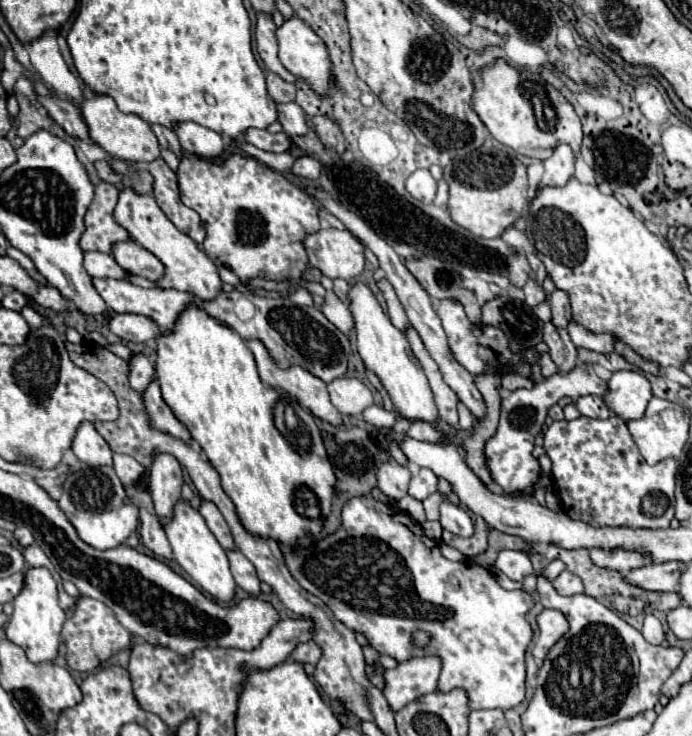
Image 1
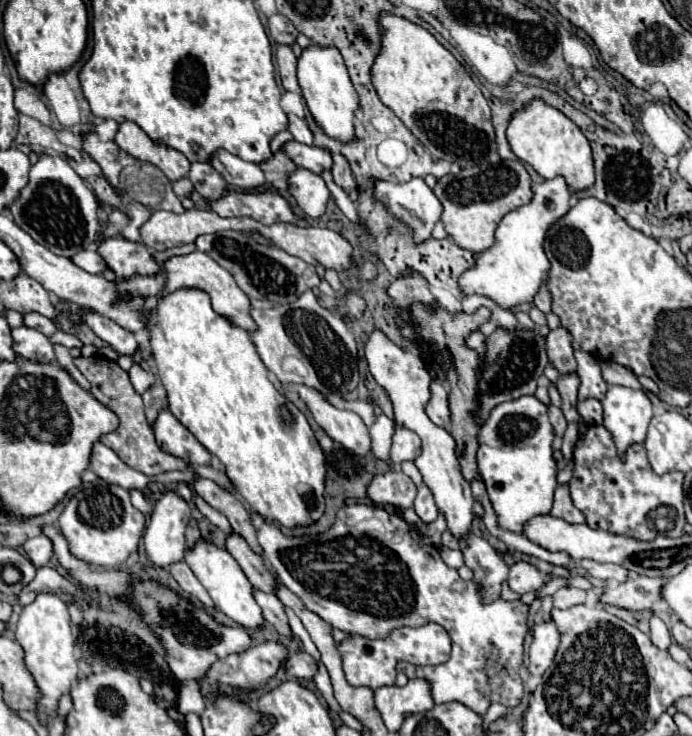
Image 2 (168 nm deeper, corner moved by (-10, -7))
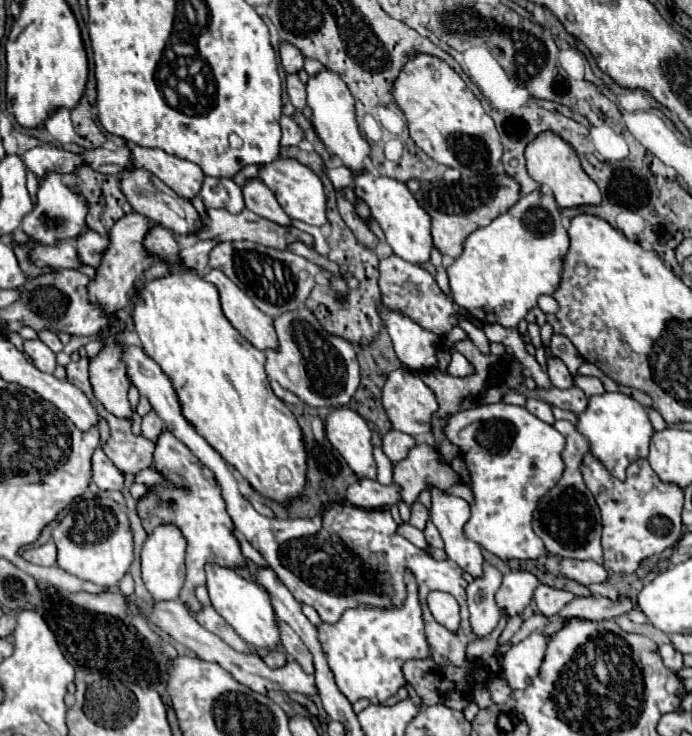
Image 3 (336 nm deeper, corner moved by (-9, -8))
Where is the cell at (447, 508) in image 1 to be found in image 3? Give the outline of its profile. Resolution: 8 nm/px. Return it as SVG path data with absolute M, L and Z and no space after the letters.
M484 561L482 575L476 577L466 589L472 629L480 637L488 635L500 619L500 607L496 603L496 591L500 589L500 585L502 573L492 563Z

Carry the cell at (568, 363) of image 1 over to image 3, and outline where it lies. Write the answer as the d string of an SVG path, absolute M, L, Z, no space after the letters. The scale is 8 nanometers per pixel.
M556 421L554 427L566 439L566 447L562 451L562 461L564 461L566 469L564 469L558 485L540 499L540 505L534 511L534 523L532 523L534 533L544 541L548 553L554 553L558 557L592 559L596 563L604 563L602 547L600 547L602 525L598 519L598 505L594 503L594 497L590 495L588 487L584 485L580 469L578 469L584 453L588 451L588 443L584 441L580 431L570 421Z

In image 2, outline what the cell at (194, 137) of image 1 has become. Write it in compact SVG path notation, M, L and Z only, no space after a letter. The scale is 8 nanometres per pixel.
M225 150L215 152L215 156L211 158L211 166L229 182L233 190L257 192L265 188L265 176L259 164L245 162L239 156L233 156Z

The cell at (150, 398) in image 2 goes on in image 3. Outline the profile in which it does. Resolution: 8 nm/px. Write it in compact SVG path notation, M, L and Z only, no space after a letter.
M154 409L144 415L144 419L142 419L142 435L146 439L156 441L156 437L162 433L162 429L164 429L164 423L162 423L160 415Z

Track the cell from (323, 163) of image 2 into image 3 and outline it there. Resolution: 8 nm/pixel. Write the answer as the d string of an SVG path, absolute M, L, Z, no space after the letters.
M344 165L324 167L324 173L328 175L334 187L352 189L358 195L358 199L362 199L370 207L370 213L380 223L388 245L394 249L394 253L400 259L408 263L426 263L430 259L432 219L424 211L424 207L418 203L418 199L414 197L414 193L408 189L406 183L390 179L390 177L382 177L382 175L372 175L370 171L356 173Z

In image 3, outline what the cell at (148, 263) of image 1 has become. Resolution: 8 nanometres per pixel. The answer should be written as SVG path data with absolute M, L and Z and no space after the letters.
M86 229L82 233L82 239L78 239L78 243L76 243L82 263L92 265L92 267L100 267L108 245L110 245L110 239L106 235L98 235L92 229Z

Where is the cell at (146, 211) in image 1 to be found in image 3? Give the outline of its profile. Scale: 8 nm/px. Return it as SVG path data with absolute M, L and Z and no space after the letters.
M210 269L204 275L204 281L212 283L218 289L226 319L232 323L234 329L240 331L244 339L248 339L260 351L278 345L272 319L266 317L250 301L250 297L240 287L236 287L220 269Z

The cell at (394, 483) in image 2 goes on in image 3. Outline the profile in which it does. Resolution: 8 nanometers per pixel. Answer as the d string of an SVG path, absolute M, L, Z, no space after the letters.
M360 479L346 491L346 501L362 509L382 509L400 503L400 485L382 485L372 479Z

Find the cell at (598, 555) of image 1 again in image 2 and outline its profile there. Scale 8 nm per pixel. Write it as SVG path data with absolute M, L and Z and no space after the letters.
M579 560L577 562L589 576L599 580L613 580L613 582L625 582L629 578L629 570L617 564L599 564L593 560Z

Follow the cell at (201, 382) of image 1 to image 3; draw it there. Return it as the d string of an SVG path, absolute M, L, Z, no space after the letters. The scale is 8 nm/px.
M154 225L144 245L158 259L168 261L172 265L172 271L176 273L142 285L142 293L136 297L132 319L142 341L142 349L162 367L162 371L172 381L182 407L182 415L192 423L196 433L202 435L222 455L222 459L252 485L254 491L258 491L266 499L288 505L292 499L304 493L308 453L304 431L298 425L294 413L284 405L284 401L274 395L270 387L270 381L264 373L264 351L248 343L230 325L230 321L222 313L216 287L212 283L206 283L196 273L182 269L178 259L178 243L168 229L164 229L162 225Z

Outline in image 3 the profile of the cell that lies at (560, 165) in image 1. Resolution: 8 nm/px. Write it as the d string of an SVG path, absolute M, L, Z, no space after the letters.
M532 191L524 195L508 213L496 217L490 225L476 229L464 243L464 253L446 269L452 289L452 299L470 311L480 323L502 323L516 327L526 313L538 305L540 295L556 291L562 273L562 255L566 255L568 233L562 225L560 205L554 195L544 191Z

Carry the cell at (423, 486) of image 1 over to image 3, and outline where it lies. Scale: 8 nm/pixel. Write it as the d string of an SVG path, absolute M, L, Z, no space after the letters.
M416 501L416 503L412 503L412 517L410 517L410 525L414 525L414 527L418 527L418 529L424 529L426 527L426 523L428 523L428 519L430 519L430 511L420 503L420 501Z

